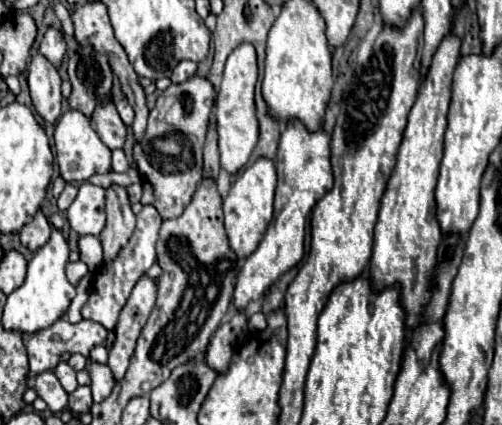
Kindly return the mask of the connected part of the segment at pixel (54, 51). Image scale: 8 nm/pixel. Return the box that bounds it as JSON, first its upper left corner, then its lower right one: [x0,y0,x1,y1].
[39,29,65,67]

